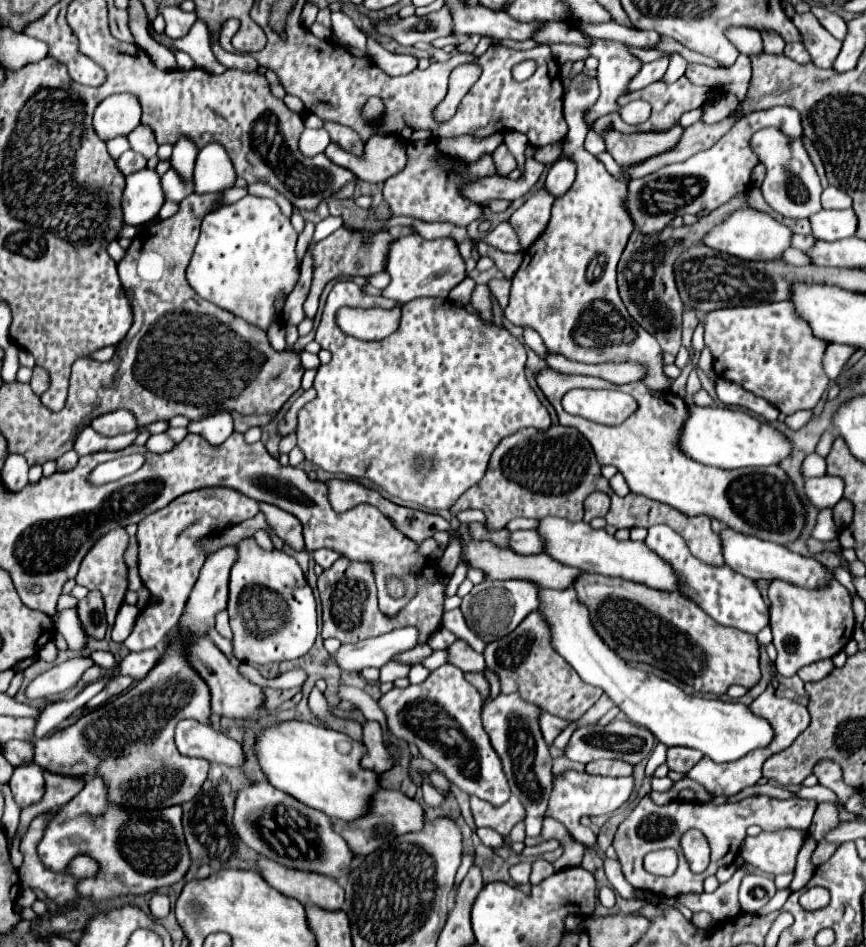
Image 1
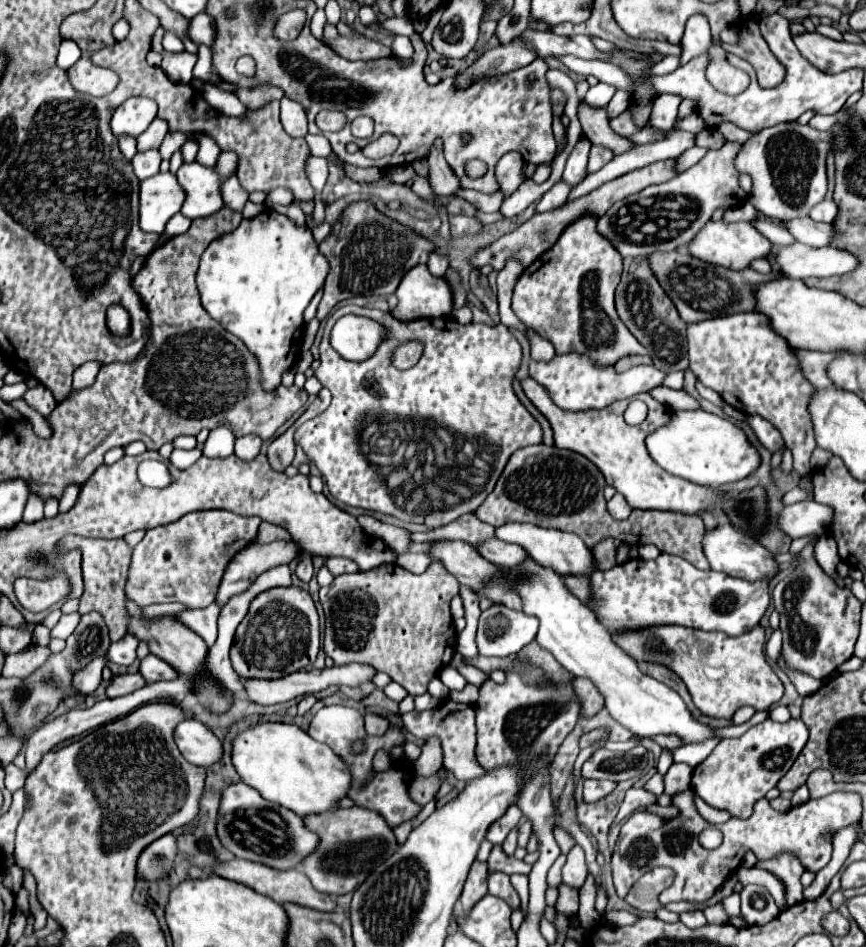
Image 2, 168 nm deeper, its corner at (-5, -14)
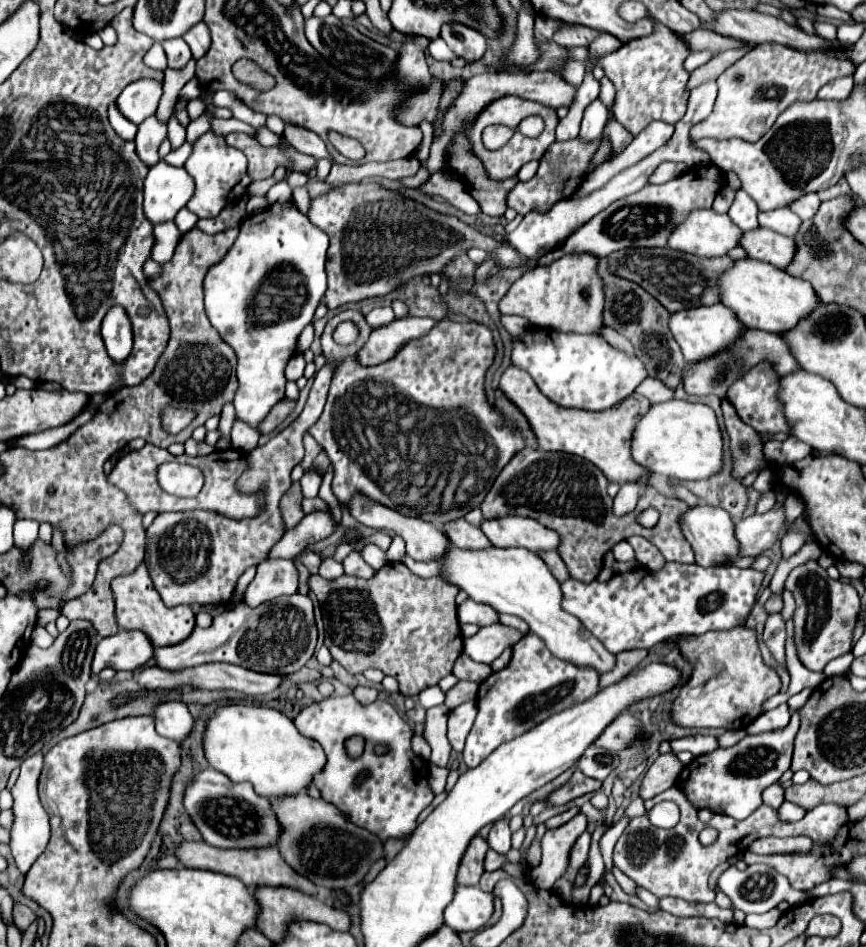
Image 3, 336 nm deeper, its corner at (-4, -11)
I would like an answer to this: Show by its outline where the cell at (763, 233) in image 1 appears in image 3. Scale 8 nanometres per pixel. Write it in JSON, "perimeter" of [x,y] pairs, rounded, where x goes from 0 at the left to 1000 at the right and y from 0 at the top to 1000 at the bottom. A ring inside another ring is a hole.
{"perimeter":[[[803,221],[796,225],[796,229],[789,235],[784,235],[777,242],[770,259],[775,263],[809,269],[809,271],[828,271],[828,269],[839,269],[842,263],[853,259],[851,248],[856,248],[856,242],[849,235],[844,235],[839,227],[830,227],[823,221]]]}

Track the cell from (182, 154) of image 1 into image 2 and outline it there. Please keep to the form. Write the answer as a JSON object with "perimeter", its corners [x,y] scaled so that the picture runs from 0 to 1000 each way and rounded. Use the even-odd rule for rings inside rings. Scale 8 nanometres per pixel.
{"perimeter":[[[215,150],[215,152],[208,156],[208,161],[210,161],[210,169],[212,169],[212,173],[222,173],[222,171],[226,171],[229,152],[226,152],[226,150]]]}

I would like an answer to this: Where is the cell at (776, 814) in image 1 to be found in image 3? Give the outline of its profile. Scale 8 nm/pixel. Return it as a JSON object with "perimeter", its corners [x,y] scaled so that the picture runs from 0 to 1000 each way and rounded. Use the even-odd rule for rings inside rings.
{"perimeter":[[[775,831],[759,842],[745,846],[745,856],[749,856],[756,848],[761,846],[782,846],[786,854],[786,867],[777,875],[759,875],[749,869],[747,861],[731,863],[726,871],[722,873],[719,882],[715,884],[708,901],[708,911],[724,924],[729,926],[736,935],[749,939],[759,947],[784,947],[791,951],[809,951],[819,954],[826,949],[826,941],[816,935],[816,928],[821,920],[839,909],[844,903],[851,903],[858,894],[863,897],[872,886],[876,884],[911,884],[911,882],[930,882],[936,884],[939,888],[957,888],[967,882],[969,873],[978,869],[978,854],[973,850],[964,848],[950,848],[943,850],[941,854],[932,856],[932,861],[920,867],[920,869],[902,869],[897,865],[897,856],[879,850],[872,859],[867,859],[860,867],[851,867],[839,861],[828,861],[828,886],[821,892],[809,892],[807,890],[807,880],[816,871],[807,867],[803,852],[796,852],[796,846],[791,846],[791,839],[786,839],[784,831]]]}

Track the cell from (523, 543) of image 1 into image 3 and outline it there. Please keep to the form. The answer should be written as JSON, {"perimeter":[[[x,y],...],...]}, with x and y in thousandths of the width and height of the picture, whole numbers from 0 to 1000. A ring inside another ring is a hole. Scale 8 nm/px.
{"perimeter":[[[537,548],[518,550],[518,552],[512,554],[509,561],[518,569],[518,573],[530,578],[530,580],[555,580],[555,578],[567,576],[565,569],[560,569],[560,565],[555,565],[553,556],[542,554]]]}

